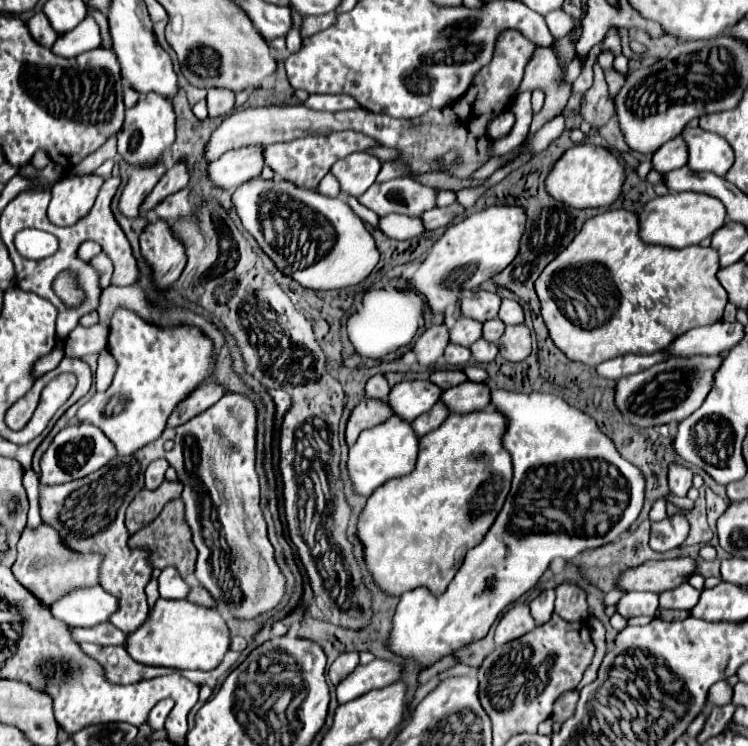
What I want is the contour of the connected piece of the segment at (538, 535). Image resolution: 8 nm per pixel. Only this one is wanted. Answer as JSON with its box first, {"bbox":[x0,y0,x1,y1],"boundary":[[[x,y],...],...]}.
{"bbox":[386,388,642,666],"boundary":[[[490,388],[490,394],[492,406],[508,418],[502,446],[510,452],[514,464],[512,488],[486,538],[466,554],[462,566],[442,596],[436,598],[426,588],[416,588],[402,594],[392,618],[392,630],[386,648],[394,656],[412,660],[418,666],[432,666],[454,650],[482,640],[496,616],[508,604],[528,592],[554,558],[564,558],[570,562],[578,552],[586,548],[598,548],[614,540],[630,528],[642,510],[642,472],[618,454],[612,440],[598,430],[596,422],[588,414],[576,410],[554,394],[520,394],[502,388]]]}

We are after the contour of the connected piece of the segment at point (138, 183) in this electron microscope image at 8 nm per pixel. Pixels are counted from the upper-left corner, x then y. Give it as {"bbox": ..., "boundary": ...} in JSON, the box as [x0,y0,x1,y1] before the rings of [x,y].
{"bbox":[118,162,166,218],"boundary":[[[160,162],[160,166],[152,166],[152,168],[130,168],[128,182],[118,200],[118,210],[126,218],[136,218],[138,206],[148,196],[148,192],[156,186],[156,182],[162,178],[164,172],[166,172],[164,162]]]}

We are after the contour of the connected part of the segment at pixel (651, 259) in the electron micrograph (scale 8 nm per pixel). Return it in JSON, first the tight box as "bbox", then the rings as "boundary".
{"bbox":[534,210,728,366],"boundary":[[[608,210],[584,222],[580,234],[576,234],[566,250],[562,250],[542,270],[534,288],[540,300],[544,324],[554,344],[570,360],[596,366],[618,354],[654,354],[686,330],[718,322],[728,302],[726,290],[716,280],[718,268],[716,250],[702,246],[686,246],[678,250],[670,246],[644,244],[638,238],[636,212]]]}

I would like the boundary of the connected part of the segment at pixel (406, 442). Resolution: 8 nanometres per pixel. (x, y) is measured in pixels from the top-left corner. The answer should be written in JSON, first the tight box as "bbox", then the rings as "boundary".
{"bbox":[346,416,418,498],"boundary":[[[392,416],[384,424],[364,430],[358,436],[356,444],[350,448],[348,464],[346,464],[354,494],[368,498],[386,480],[410,474],[414,470],[416,456],[418,456],[418,438],[414,436],[414,432],[406,420]]]}

